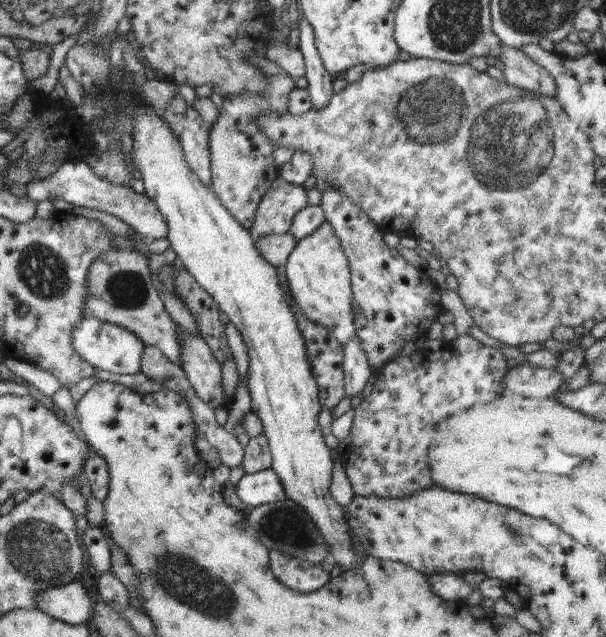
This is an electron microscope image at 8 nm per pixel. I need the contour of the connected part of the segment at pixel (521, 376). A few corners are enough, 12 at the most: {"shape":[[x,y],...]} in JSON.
{"shape":[[518,364],[508,369],[507,393],[554,396],[565,383],[553,368]]}

